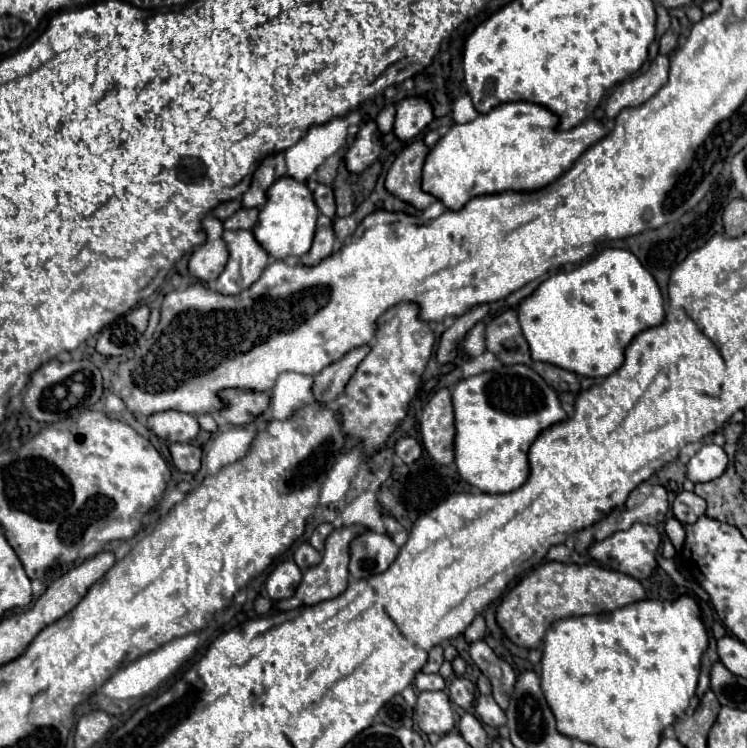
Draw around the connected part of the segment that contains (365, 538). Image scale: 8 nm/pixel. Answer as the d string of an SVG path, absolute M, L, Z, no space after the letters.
M367 529L351 541L349 551L351 551L349 573L355 579L365 579L383 573L395 561L399 547L387 533L375 533Z

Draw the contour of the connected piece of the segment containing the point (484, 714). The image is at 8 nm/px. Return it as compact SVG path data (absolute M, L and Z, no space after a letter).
M481 695L475 703L475 711L477 711L479 719L489 727L499 727L499 725L505 725L505 721L507 721L505 711L495 703L495 699L491 695Z

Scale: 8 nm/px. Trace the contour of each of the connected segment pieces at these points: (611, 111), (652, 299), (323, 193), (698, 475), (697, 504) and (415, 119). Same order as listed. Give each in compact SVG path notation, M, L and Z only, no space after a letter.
M657 55L643 75L621 83L611 93L607 107L605 107L605 115L609 119L613 119L625 107L643 105L649 97L653 97L667 83L667 71L669 71L669 57Z
M605 249L569 273L557 273L541 283L517 309L519 323L531 347L533 361L543 361L583 377L607 377L623 363L623 351L643 329L663 323L663 297L653 275L625 249Z
M317 185L313 197L315 197L315 203L317 203L319 211L321 211L323 215L327 215L327 217L333 219L333 217L335 217L335 199L333 199L333 189L331 189L329 185Z
M709 443L703 445L687 463L687 479L693 483L713 481L723 475L727 467L727 453L723 447Z
M681 491L673 501L673 515L681 525L691 525L701 515L705 515L705 507L707 507L705 499L701 499L695 493Z
M407 97L397 105L393 133L399 141L411 141L433 121L431 105L421 97Z

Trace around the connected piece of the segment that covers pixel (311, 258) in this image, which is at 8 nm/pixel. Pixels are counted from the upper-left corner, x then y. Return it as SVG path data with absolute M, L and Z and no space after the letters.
M319 227L315 231L315 239L313 245L309 249L309 253L305 253L299 263L301 265L317 265L321 263L325 257L329 257L333 253L333 243L335 243L335 233L331 227Z

